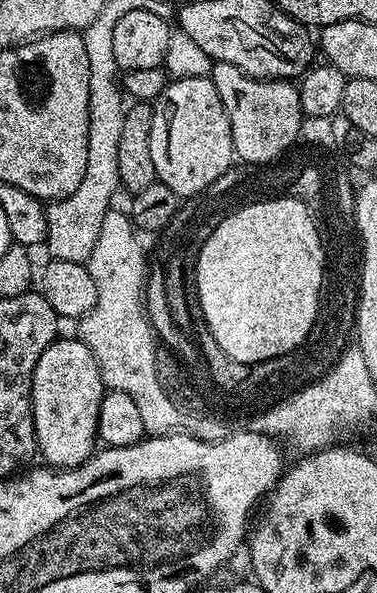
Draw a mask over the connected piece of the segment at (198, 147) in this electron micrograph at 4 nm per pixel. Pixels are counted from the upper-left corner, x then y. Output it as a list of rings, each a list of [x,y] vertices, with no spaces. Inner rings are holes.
[[[212,76],[170,80],[152,106],[151,159],[155,162],[157,181],[171,187],[171,191],[175,191],[181,199],[204,194],[223,174],[230,172],[229,164],[235,161],[231,123],[227,119],[223,99],[219,99],[219,91],[215,91]]]

